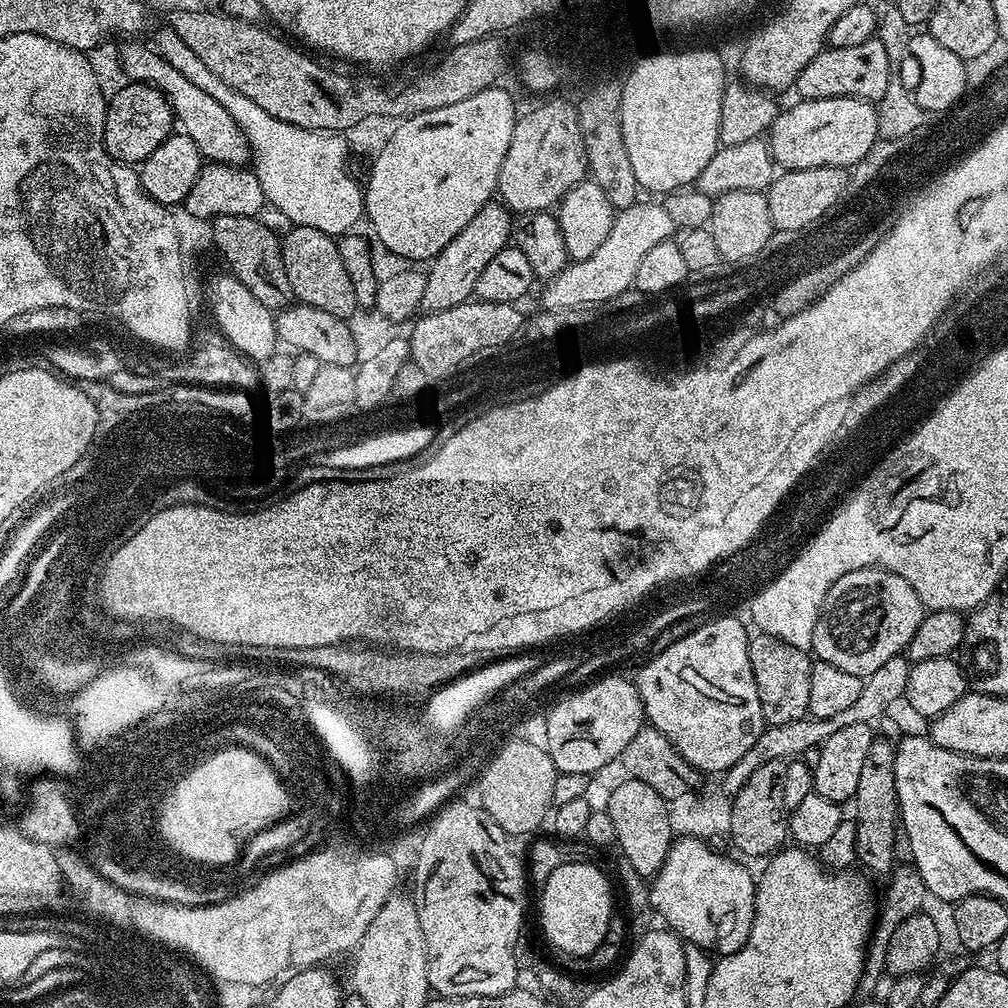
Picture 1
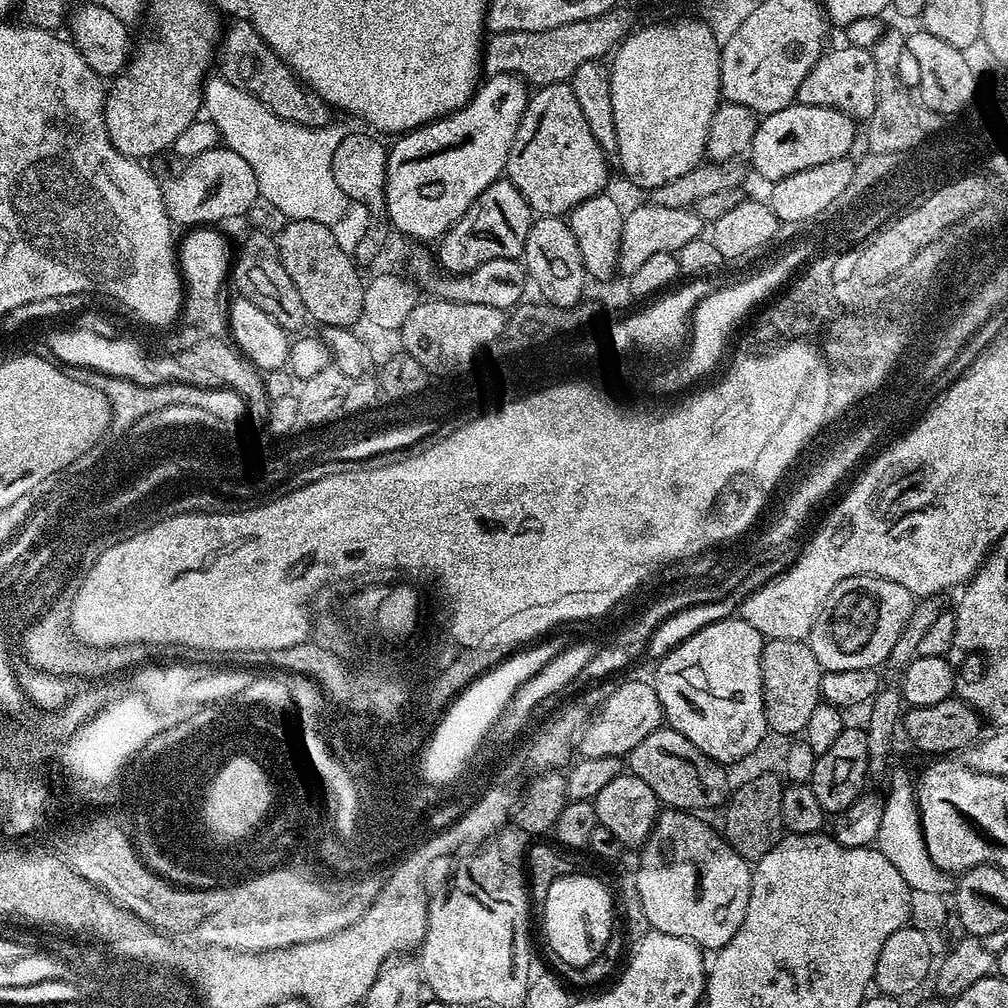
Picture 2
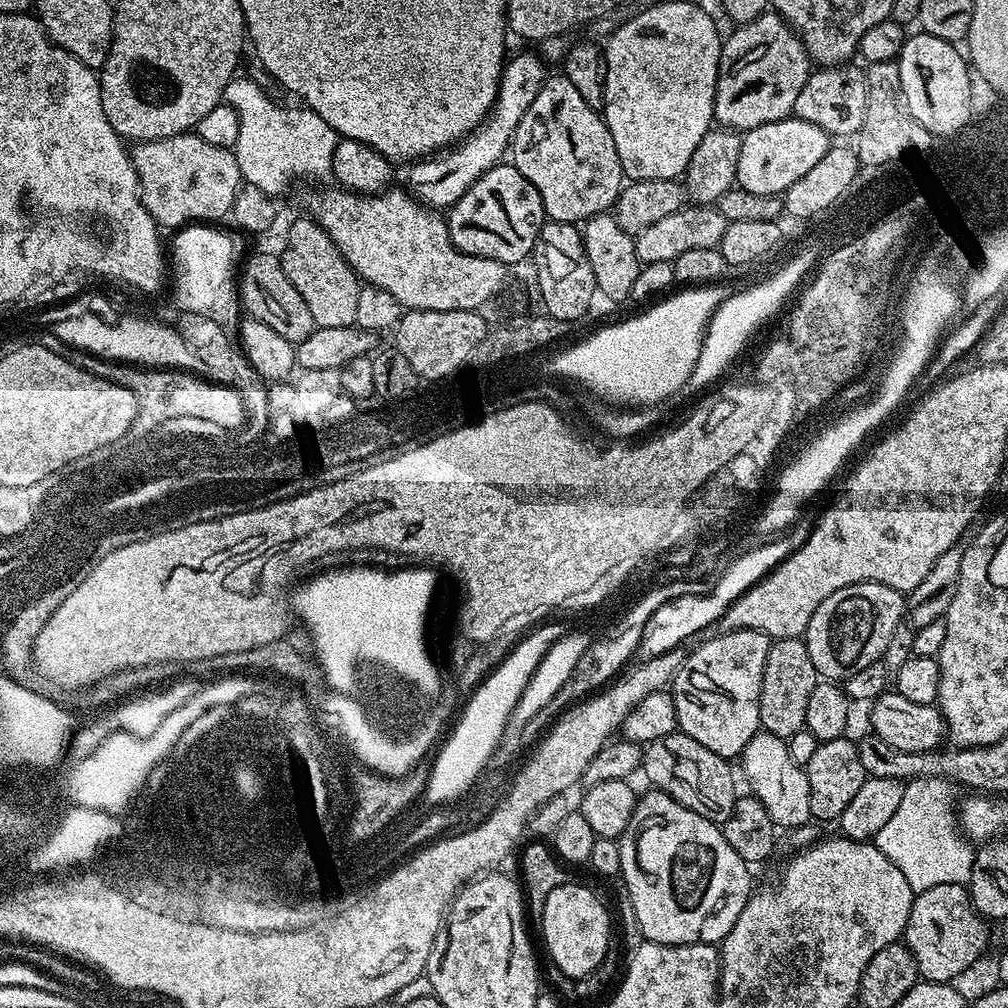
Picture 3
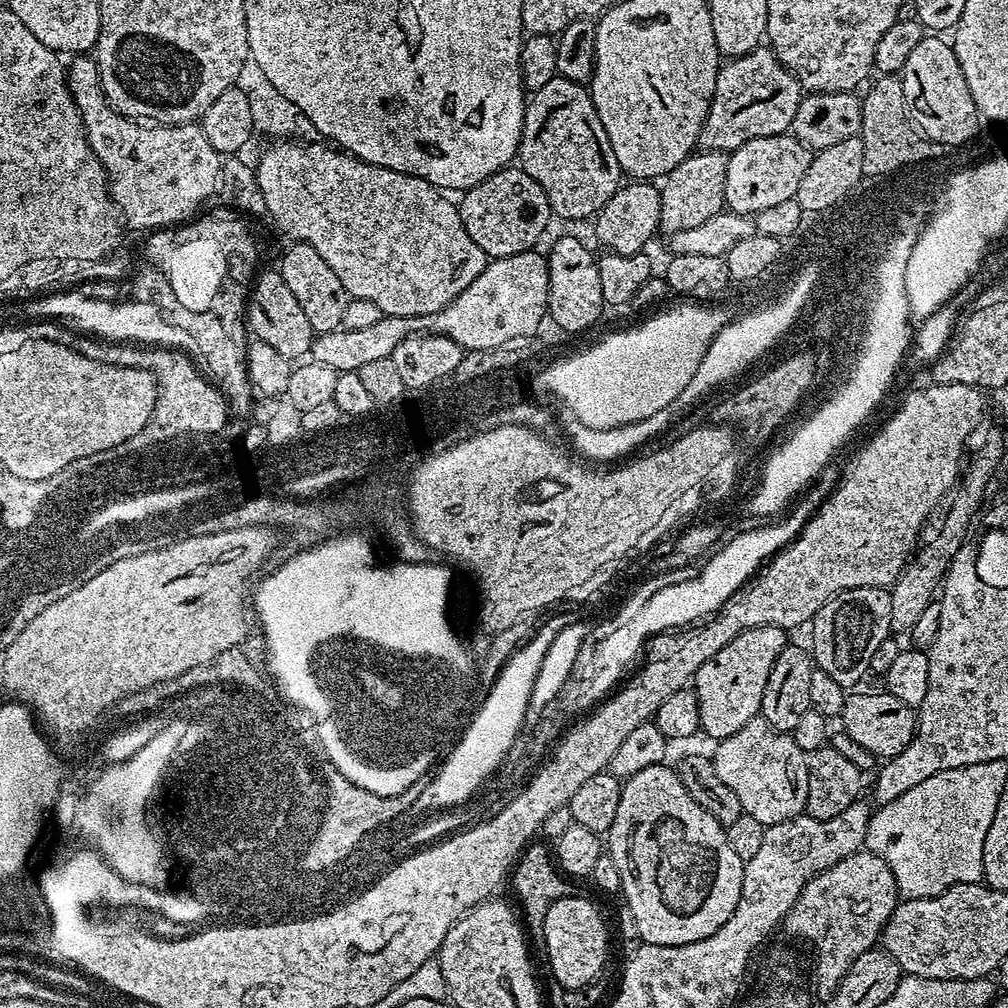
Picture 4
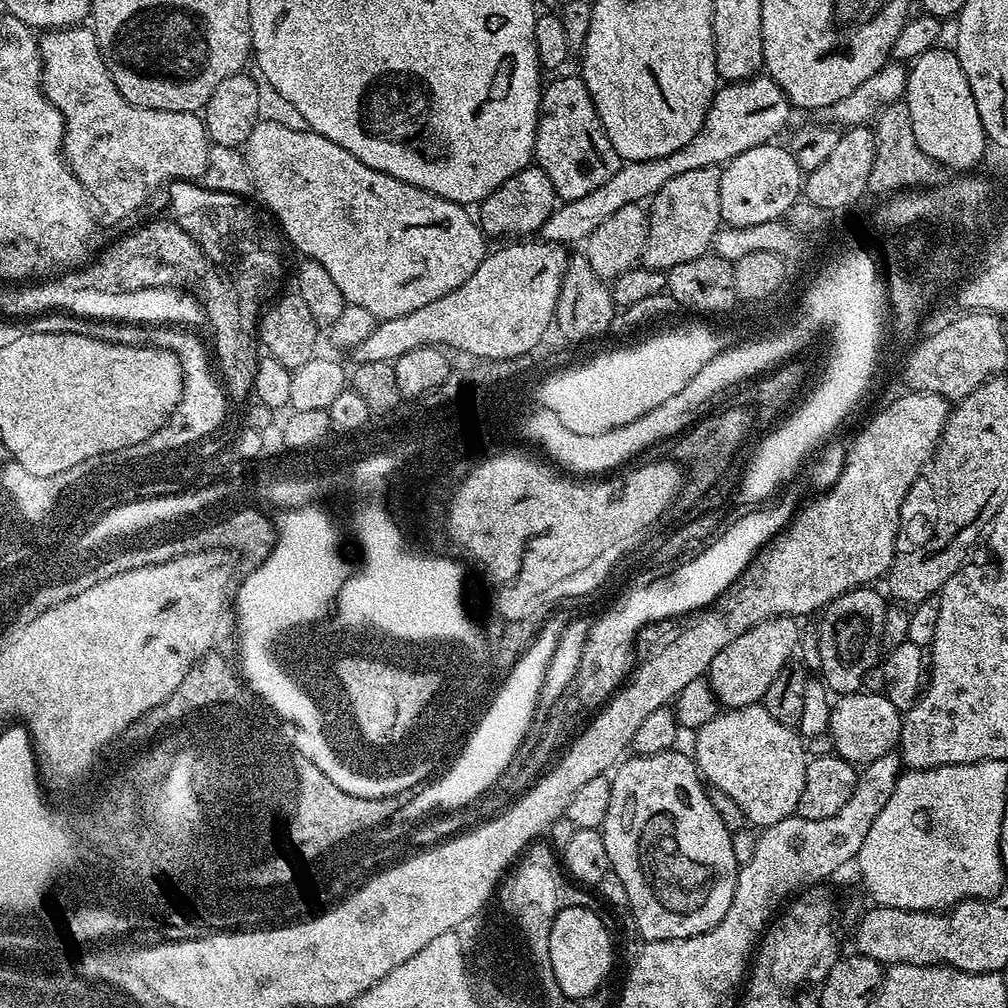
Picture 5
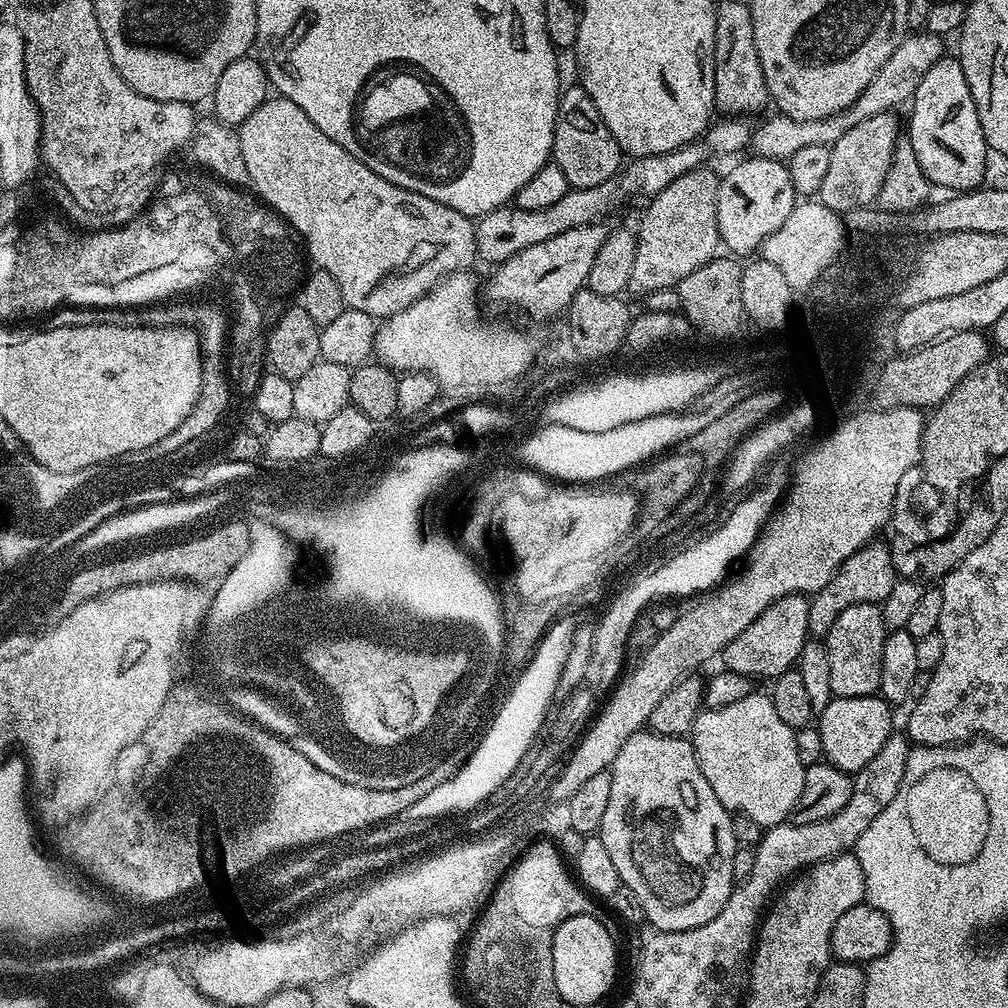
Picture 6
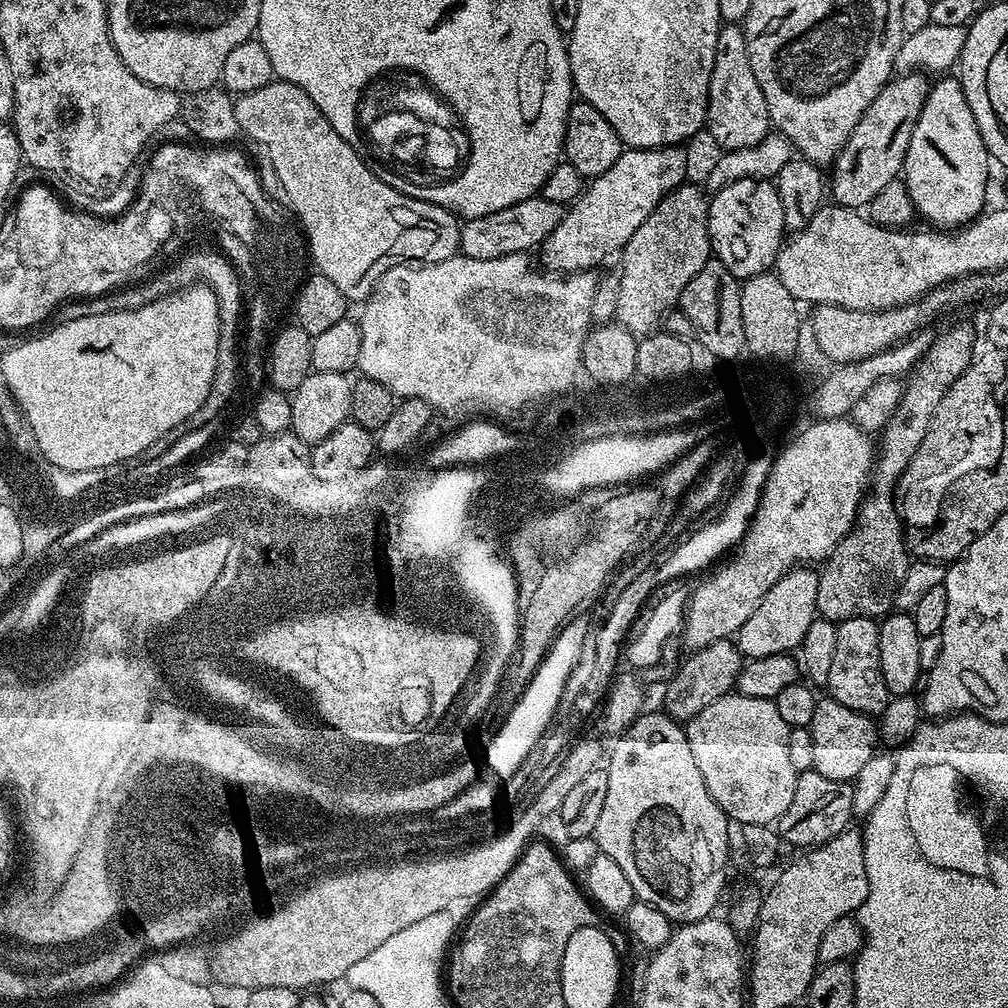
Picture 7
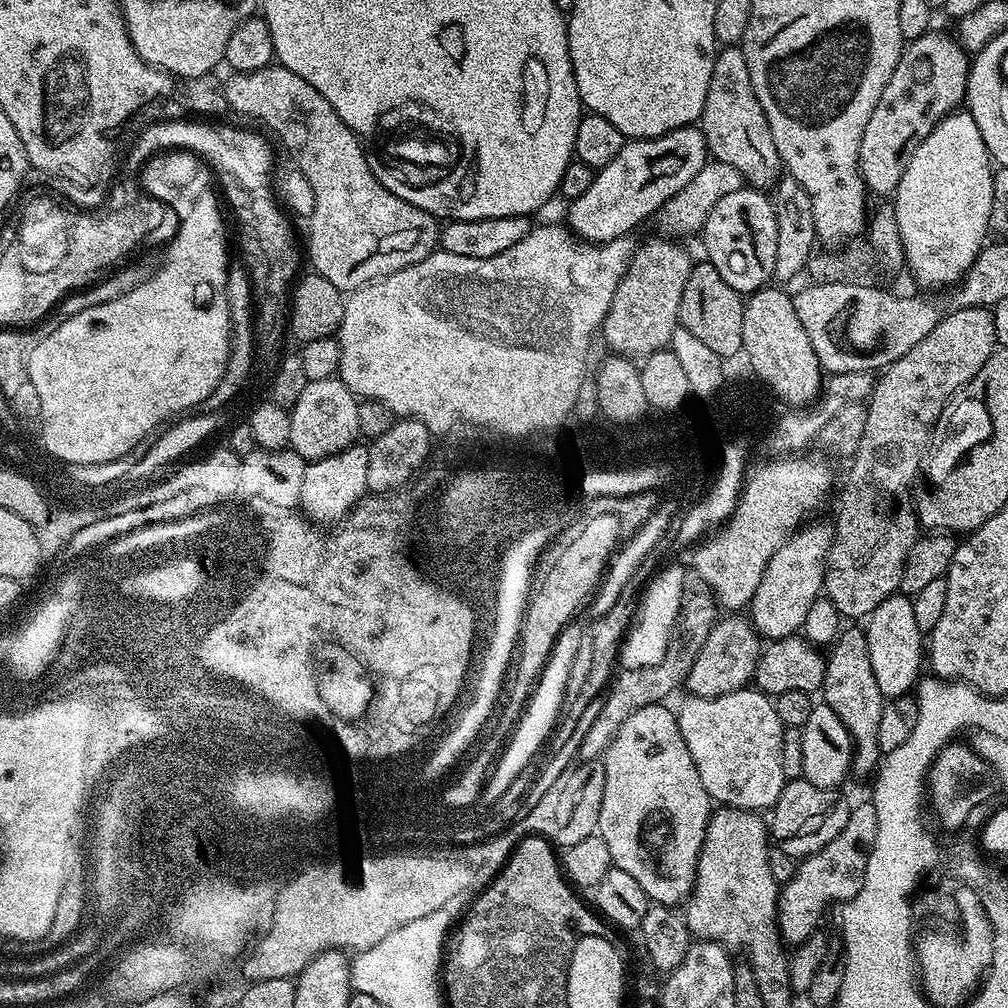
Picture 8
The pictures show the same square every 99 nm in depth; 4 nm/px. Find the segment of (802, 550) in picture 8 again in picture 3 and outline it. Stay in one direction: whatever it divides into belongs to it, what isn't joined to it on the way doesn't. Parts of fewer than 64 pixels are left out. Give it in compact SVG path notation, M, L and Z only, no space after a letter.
M749 628L715 635L702 641L689 656L685 655L681 659L680 669L672 679L670 691L676 707L676 722L681 733L689 735L714 754L725 758L739 757L750 738L754 738L761 731L760 687L770 637L765 632Z

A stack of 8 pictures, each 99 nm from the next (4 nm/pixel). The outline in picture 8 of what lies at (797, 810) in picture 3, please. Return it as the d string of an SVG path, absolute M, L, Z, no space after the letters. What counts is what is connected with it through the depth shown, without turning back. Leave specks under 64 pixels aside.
M752 686L714 698L689 695L687 699L678 708L676 721L682 730L686 750L690 750L690 758L694 758L698 778L702 778L702 786L706 786L708 797L725 808L741 808L751 812L773 808L786 783L780 758L785 727L778 718L775 703Z

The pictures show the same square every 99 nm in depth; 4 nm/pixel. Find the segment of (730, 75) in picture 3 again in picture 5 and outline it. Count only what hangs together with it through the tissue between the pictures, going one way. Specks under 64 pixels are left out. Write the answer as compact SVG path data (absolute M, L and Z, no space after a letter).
M757 74L747 82L725 83L717 87L716 95L712 98L712 107L709 108L698 134L694 134L694 138L690 138L690 142L686 142L682 150L674 150L674 154L666 154L657 160L634 160L625 163L614 174L614 178L610 178L610 182L594 190L594 194L586 194L586 198L569 200L555 208L550 218L546 218L546 222L540 227L539 235L547 243L565 246L573 246L572 244L578 243L579 240L580 243L587 241L588 236L594 234L594 230L598 230L598 226L602 226L606 218L610 218L610 214L617 213L618 210L622 210L622 206L627 204L651 201L652 197L658 194L658 190L662 190L662 186L670 182L670 178L678 178L678 174L686 174L686 170L702 170L729 164L731 160L738 158L738 154L746 154L746 150L754 146L762 146L775 141L776 135L788 124L788 112L790 113L790 105L786 94L767 74Z

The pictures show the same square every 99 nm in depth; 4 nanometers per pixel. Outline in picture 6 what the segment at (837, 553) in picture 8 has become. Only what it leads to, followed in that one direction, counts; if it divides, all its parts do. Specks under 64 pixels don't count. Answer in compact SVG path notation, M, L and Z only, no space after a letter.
M873 542L864 548L860 548L834 574L834 578L822 590L818 590L809 599L810 618L808 630L813 637L827 637L830 626L834 626L834 618L846 610L846 606L855 604L879 604L883 605L884 599L890 594L895 586L898 573L892 564L892 553L887 543Z

